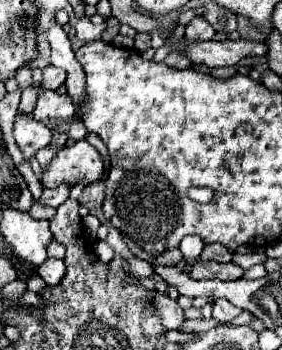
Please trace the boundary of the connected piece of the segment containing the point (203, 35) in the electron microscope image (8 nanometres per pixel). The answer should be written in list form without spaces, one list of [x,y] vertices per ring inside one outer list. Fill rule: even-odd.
[[[197,16],[193,22],[185,26],[185,38],[191,42],[207,42],[213,38],[213,34],[213,26],[203,16]]]

